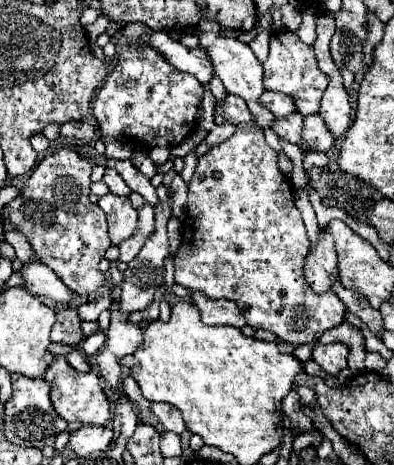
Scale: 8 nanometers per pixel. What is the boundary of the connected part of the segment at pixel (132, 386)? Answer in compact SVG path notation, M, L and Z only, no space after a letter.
M125 377L125 395L137 407L141 421L143 423L151 423L159 433L161 433L161 425L153 419L153 415L149 415L149 401L141 395L141 389L137 387L137 381L133 377Z

